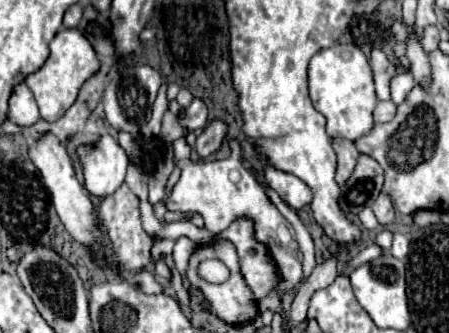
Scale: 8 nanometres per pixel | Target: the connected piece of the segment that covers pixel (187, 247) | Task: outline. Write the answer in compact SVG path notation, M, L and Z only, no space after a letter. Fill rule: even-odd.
M181 236L175 240L175 246L173 246L173 260L175 260L175 268L179 270L179 274L183 276L185 280L185 270L187 270L187 264L189 264L189 258L191 254L195 252L197 244L193 240L189 240L187 236Z

